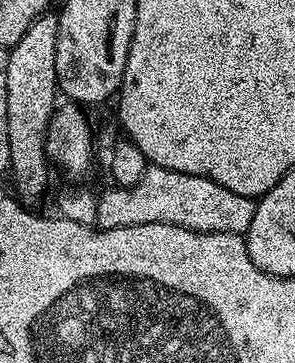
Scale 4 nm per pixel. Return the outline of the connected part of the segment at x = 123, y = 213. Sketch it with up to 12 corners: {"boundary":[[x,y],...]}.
{"boundary":[[149,164],[97,196],[95,228],[247,234],[256,201]]}

